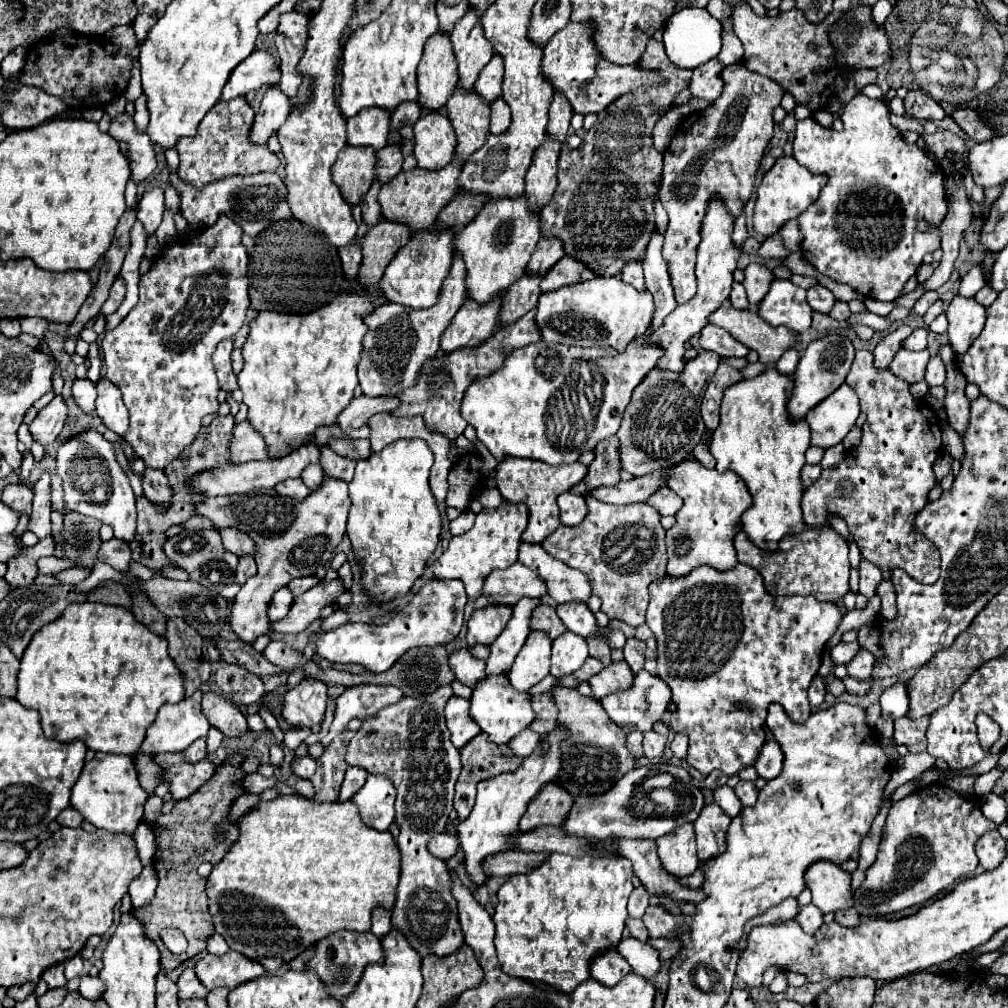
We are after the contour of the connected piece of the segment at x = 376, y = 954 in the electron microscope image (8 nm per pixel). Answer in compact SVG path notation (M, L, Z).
M343 929L317 943L317 953L307 963L307 967L315 969L319 973L319 977L323 977L323 981L327 981L327 985L331 985L331 993L335 993L335 997L343 999L343 997L347 997L347 993L351 993L355 981L359 981L359 973L363 973L363 965L369 965L375 961L383 961L383 951L381 951L379 939L371 931L359 933L359 931Z

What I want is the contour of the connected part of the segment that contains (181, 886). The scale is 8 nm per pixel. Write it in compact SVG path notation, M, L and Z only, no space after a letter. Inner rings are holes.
M231 755L219 769L217 773L211 777L211 781L207 781L207 785L203 785L197 793L193 793L187 799L181 799L175 803L173 811L159 817L155 823L155 833L157 833L157 853L155 853L155 869L157 869L157 877L159 877L159 887L155 893L155 899L133 911L133 915L143 921L145 925L145 933L147 937L151 937L159 951L161 951L161 967L163 971L169 971L173 967L177 967L179 963L183 963L185 959L205 951L205 941L207 937L213 933L213 921L211 915L207 911L207 895L205 895L205 879L197 873L197 867L205 861L209 861L211 865L219 863L223 859L223 855L227 853L227 847L231 847L231 843L237 839L237 827L227 827L229 821L225 819L229 813L231 803L243 793L241 787L237 787L235 783L239 779L243 779L243 771L239 769L243 757L241 755ZM217 831L225 833L225 839L217 839L215 833ZM205 847L203 855L197 855L197 849ZM163 929L179 929L183 931L189 947L185 953L175 955L171 951L167 951L167 947L161 941L161 931Z

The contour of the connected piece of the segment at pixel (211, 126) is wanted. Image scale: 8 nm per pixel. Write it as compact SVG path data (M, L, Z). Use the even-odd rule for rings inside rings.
M238 97L231 101L218 101L209 111L203 121L199 123L197 135L193 137L181 137L177 143L179 151L179 177L195 187L203 189L205 185L231 177L231 175L251 175L261 171L277 171L281 165L279 157L267 149L267 145L257 145L251 141L251 125L255 119L255 111L246 102L244 97Z

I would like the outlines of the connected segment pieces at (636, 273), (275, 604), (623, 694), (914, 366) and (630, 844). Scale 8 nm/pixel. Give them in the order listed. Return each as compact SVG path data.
M633 259L627 261L623 271L621 271L621 279L625 283L631 283L637 291L645 291L645 279L643 279L643 261L641 259Z
M287 587L279 589L279 591L273 595L271 603L269 603L269 619L271 619L271 621L281 621L281 619L285 619L287 613L291 611L291 605L293 605L293 595L291 595L291 591L289 591Z
M641 669L635 677L633 677L633 683L629 689L623 689L623 691L615 691L611 695L607 695L605 699L601 699L607 715L625 731L625 733L631 733L631 731L649 731L653 727L655 721L659 721L663 717L663 713L669 709L669 703L671 703L671 689L659 681L659 677L651 675L649 671Z
M901 347L897 351L897 355L893 357L893 361L889 365L889 371L895 377L899 377L899 379L907 381L909 385L913 385L913 383L917 383L917 381L923 379L929 357L931 355L929 355L927 349L925 351L909 351L909 349Z
M619 839L613 845L613 853L619 853L633 861L633 871L641 879L641 883L647 887L649 895L653 895L653 893L669 895L677 901L689 901L689 903L695 903L695 901L699 901L699 897L703 897L703 893L699 893L699 889L691 891L691 889L679 885L675 879L671 879L667 873L663 873L659 869L659 857L657 857L653 841Z

